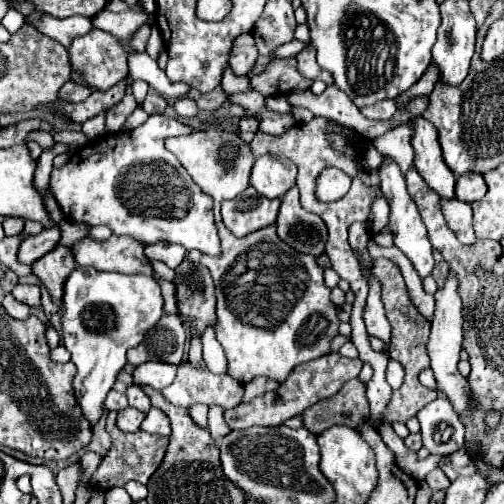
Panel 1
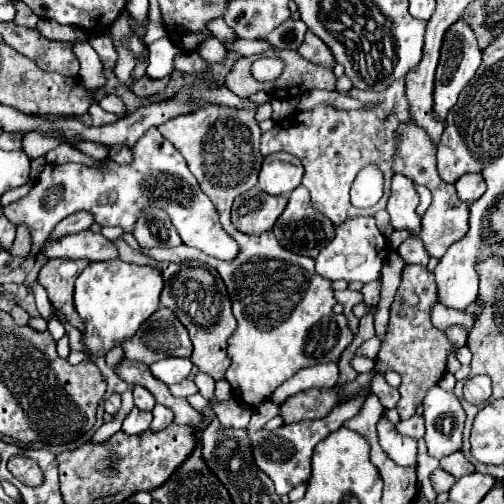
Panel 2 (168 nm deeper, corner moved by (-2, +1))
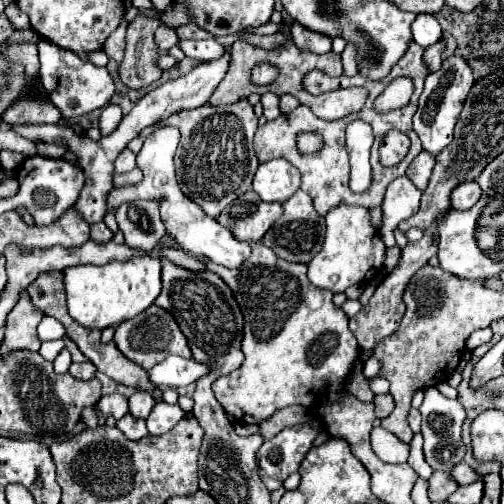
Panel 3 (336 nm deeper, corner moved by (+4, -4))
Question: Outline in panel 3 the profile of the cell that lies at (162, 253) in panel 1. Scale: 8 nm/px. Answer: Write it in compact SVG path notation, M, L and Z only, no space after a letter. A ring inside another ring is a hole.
M147 200L127 202L119 206L115 218L129 248L151 252L161 246L167 230L163 226L159 206L161 204Z

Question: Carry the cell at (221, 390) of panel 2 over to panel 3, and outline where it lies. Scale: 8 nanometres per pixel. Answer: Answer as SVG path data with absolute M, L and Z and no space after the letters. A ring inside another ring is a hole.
M159 402L159 404L155 404L155 408L151 410L151 414L147 418L147 430L151 436L159 436L159 434L169 432L183 418L187 418L187 412L183 412L179 408L179 404Z

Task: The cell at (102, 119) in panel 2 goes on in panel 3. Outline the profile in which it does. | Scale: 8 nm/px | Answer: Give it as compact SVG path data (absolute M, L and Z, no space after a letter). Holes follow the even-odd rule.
M44 39L38 45L41 82L49 92L49 98L63 112L65 118L75 118L107 105L115 92L113 78L105 68L81 60L76 54Z

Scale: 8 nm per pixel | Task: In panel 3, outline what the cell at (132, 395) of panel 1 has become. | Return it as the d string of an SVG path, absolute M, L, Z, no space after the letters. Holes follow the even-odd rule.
M137 390L131 398L129 398L129 412L137 418L147 418L151 408L155 406L155 400L151 398L149 392L141 392Z

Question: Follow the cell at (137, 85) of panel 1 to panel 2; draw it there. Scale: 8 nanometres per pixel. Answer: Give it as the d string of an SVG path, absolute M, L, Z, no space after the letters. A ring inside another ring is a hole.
M163 37L149 45L149 67L147 75L165 77L173 73L173 59L181 49L171 43L171 37Z

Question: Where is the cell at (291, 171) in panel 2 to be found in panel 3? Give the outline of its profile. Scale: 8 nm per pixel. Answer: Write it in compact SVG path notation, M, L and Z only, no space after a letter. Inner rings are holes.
M273 158L269 162L259 164L253 178L253 190L259 194L263 202L283 204L299 190L299 184L299 170L281 158Z

